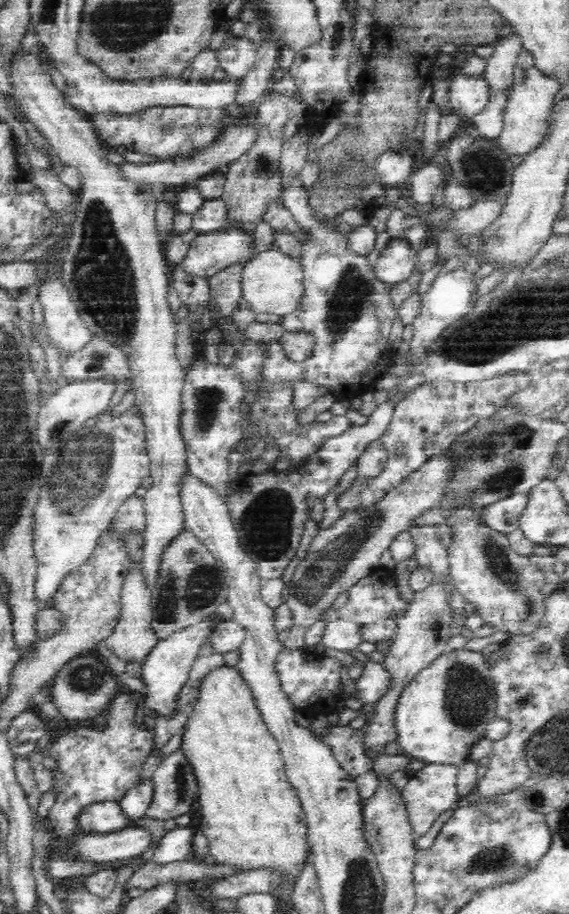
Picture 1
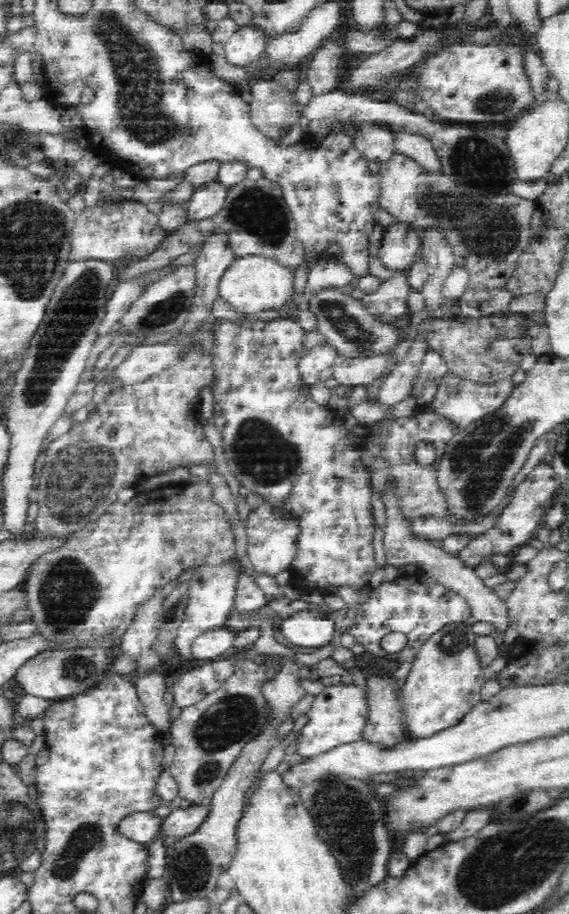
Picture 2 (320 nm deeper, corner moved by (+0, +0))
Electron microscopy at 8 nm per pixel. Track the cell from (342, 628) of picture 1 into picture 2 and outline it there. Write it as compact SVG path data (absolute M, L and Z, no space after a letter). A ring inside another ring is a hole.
M297 611L284 619L280 627L280 638L284 642L305 647L328 644L335 636L334 621L312 611Z

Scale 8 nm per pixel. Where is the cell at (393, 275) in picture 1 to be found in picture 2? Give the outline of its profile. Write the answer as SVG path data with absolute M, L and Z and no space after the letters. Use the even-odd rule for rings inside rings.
M404 221L392 224L383 232L378 258L386 270L407 271L414 263L420 246L419 232L413 224Z

